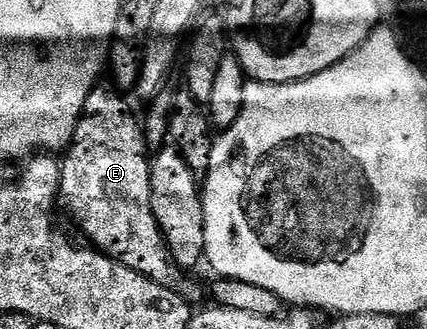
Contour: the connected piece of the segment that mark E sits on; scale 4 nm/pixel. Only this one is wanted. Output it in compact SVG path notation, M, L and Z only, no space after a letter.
M95 86L90 100L84 105L82 116L78 119L78 128L74 130L74 139L64 152L61 160L62 176L58 198L61 210L74 218L76 226L82 230L87 244L95 251L101 251L110 259L122 263L128 269L156 281L156 285L174 291L184 297L187 303L197 305L202 299L202 291L194 279L185 279L183 268L175 263L162 236L160 225L152 213L152 189L150 188L150 161L146 145L146 132L143 124L130 112L123 96L109 86Z

